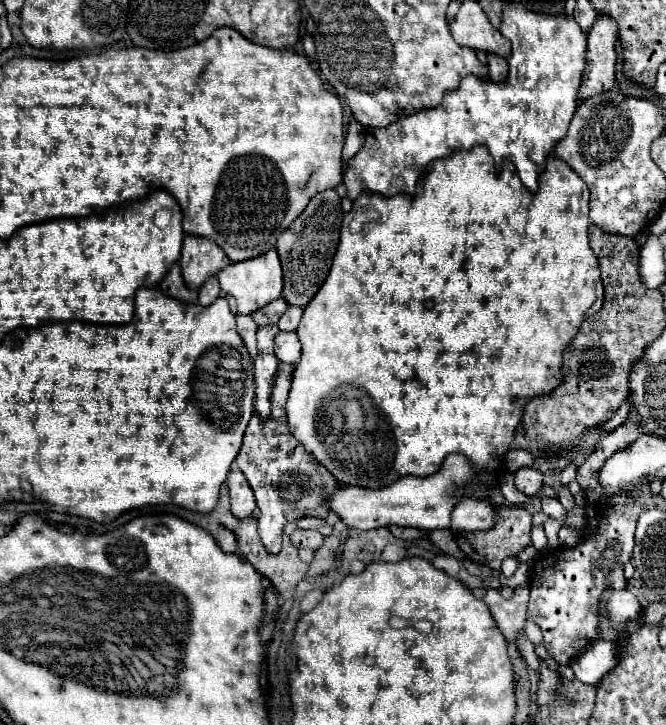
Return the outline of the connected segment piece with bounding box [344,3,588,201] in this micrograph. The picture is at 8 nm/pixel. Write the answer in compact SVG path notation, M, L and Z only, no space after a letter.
M504 3L500 33L512 41L512 53L508 57L508 77L502 83L482 81L476 75L468 75L462 79L460 87L454 91L446 91L444 101L438 107L422 109L412 115L398 115L394 123L388 127L372 127L366 131L366 139L362 149L348 161L348 169L344 173L344 183L348 187L348 197L354 201L362 187L368 187L380 195L392 197L398 193L414 195L418 175L424 167L442 157L450 157L456 151L470 149L474 145L484 145L490 149L492 157L500 165L502 159L514 163L522 183L530 189L538 189L538 175L544 169L546 157L552 153L554 145L566 135L570 119L574 117L580 81L586 65L586 37L588 33L578 27L578 21L572 15L542 15L536 11L528 11L522 3Z

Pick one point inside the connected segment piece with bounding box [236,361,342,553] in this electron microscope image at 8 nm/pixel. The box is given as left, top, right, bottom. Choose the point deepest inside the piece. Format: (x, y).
(288, 482)

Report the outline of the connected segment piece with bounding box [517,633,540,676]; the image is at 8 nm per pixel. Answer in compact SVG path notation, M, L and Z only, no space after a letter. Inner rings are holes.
M521 633L518 636L518 643L517 643L522 656L524 657L528 667L531 670L534 670L538 676L538 671L540 669L540 662L538 657L535 654L535 648L533 643L527 638L525 633Z

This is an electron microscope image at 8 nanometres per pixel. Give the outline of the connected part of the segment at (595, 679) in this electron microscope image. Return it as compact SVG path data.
M596 641L586 651L574 657L572 669L578 681L598 685L604 675L618 665L618 645L614 641Z

